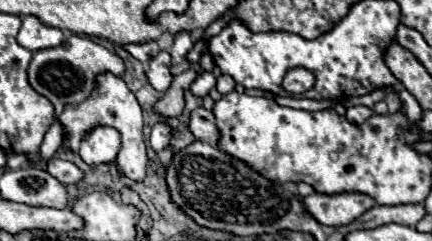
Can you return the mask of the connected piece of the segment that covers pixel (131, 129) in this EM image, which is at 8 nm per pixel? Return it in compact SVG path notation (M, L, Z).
M109 71L99 73L95 79L95 87L91 91L91 95L77 103L77 105L69 105L61 111L61 115L57 117L61 127L63 127L63 149L69 149L71 153L79 153L81 147L81 139L93 129L93 127L113 127L121 133L121 151L119 151L119 169L133 181L141 181L145 177L145 169L147 169L147 151L145 151L145 143L143 143L143 115L141 115L141 105L137 101L137 97L131 93L131 89L127 87L127 83L119 77L113 75Z

